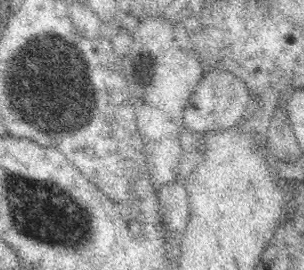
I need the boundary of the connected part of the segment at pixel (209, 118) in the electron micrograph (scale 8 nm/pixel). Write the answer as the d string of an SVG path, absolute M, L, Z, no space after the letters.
M210 72L188 97L188 104L183 108L184 127L197 133L234 127L243 118L244 110L250 110L253 105L252 94L242 80L228 72Z

